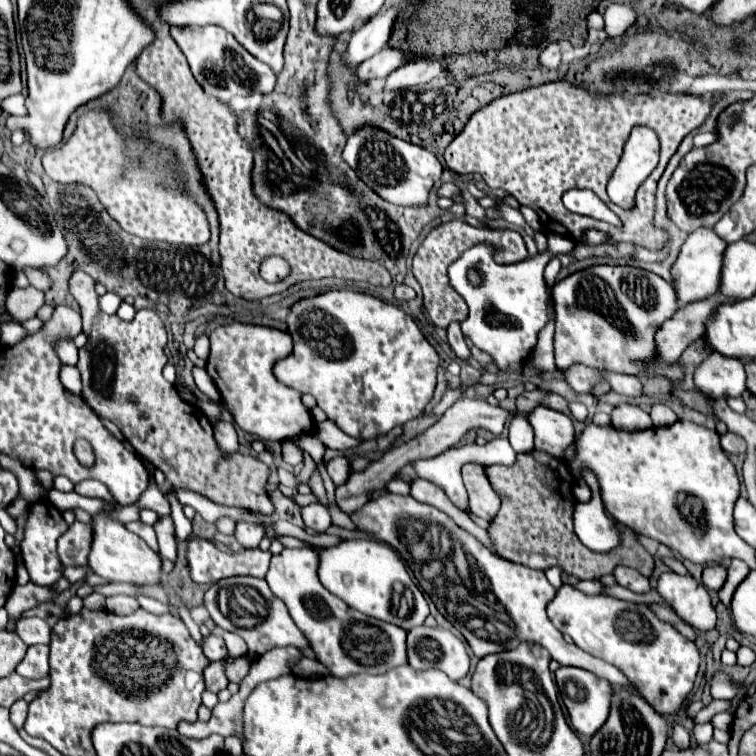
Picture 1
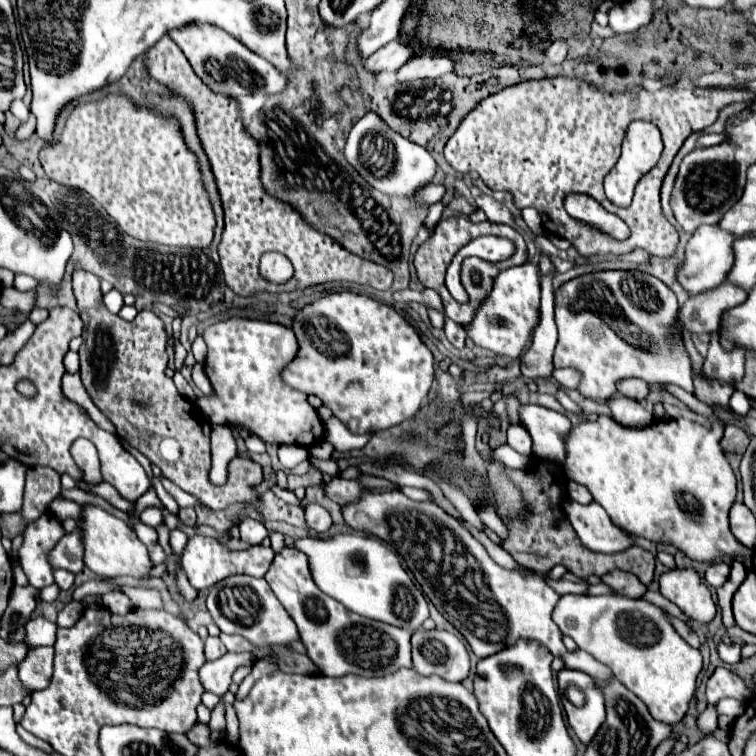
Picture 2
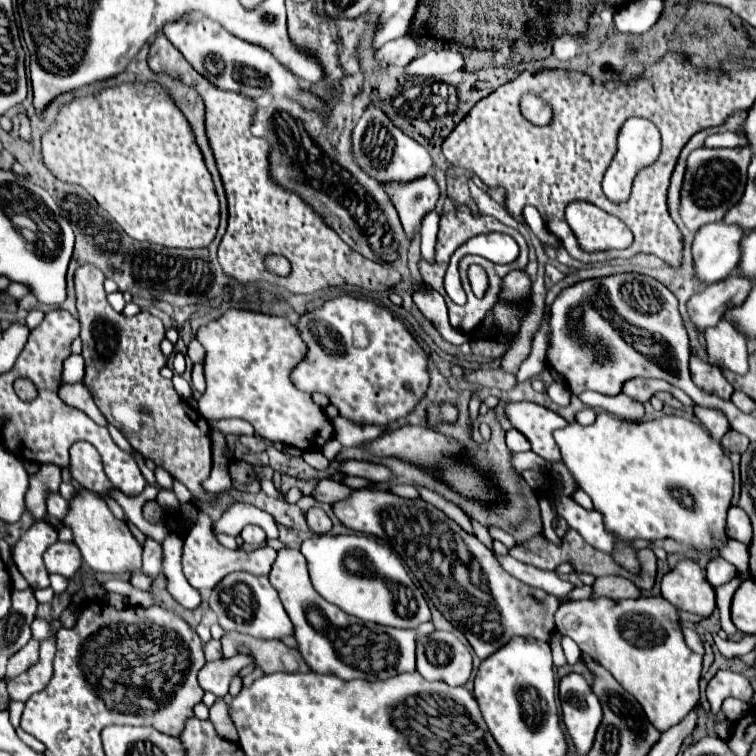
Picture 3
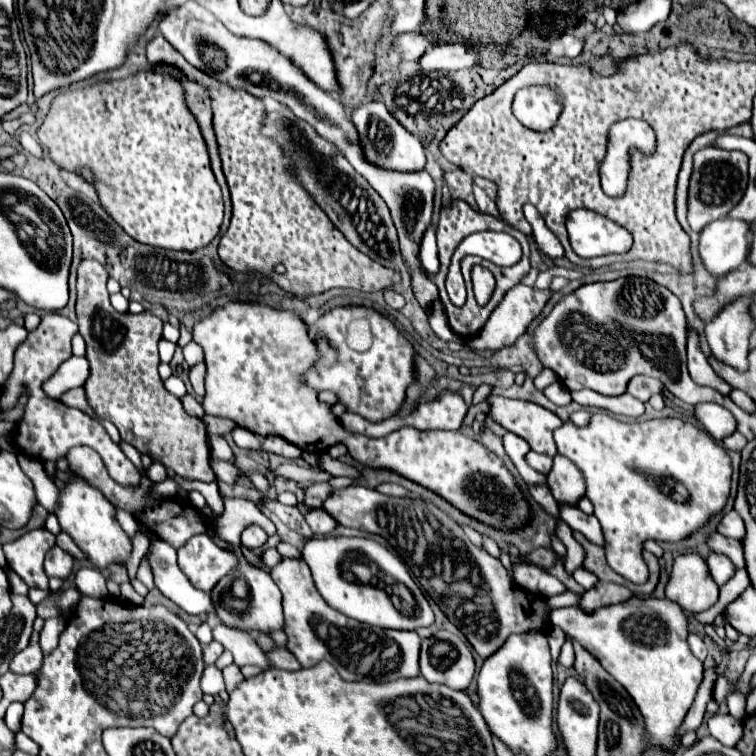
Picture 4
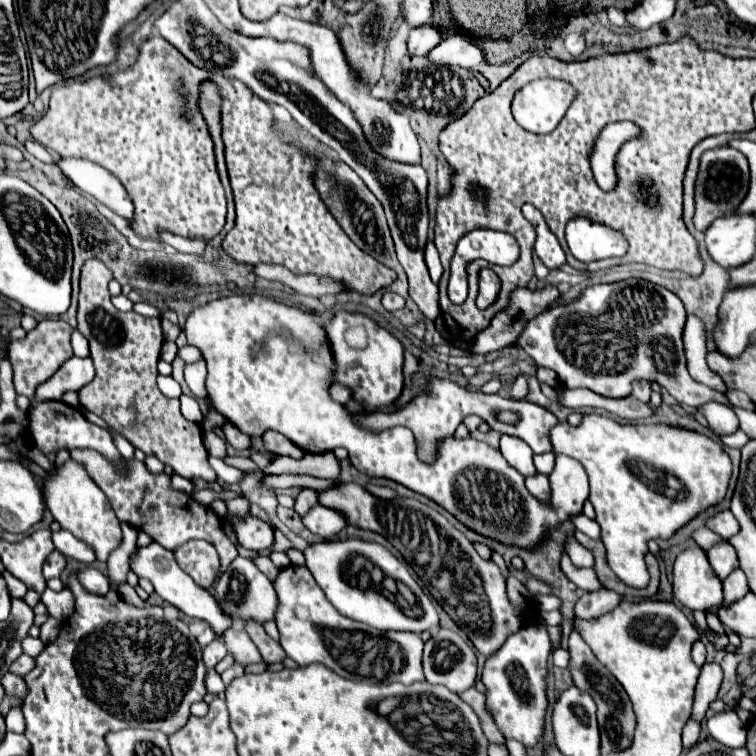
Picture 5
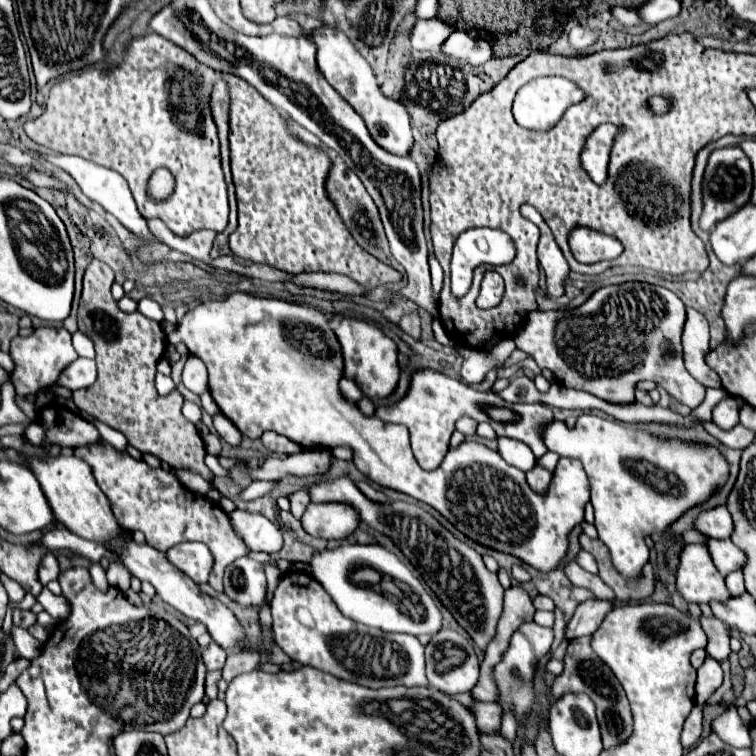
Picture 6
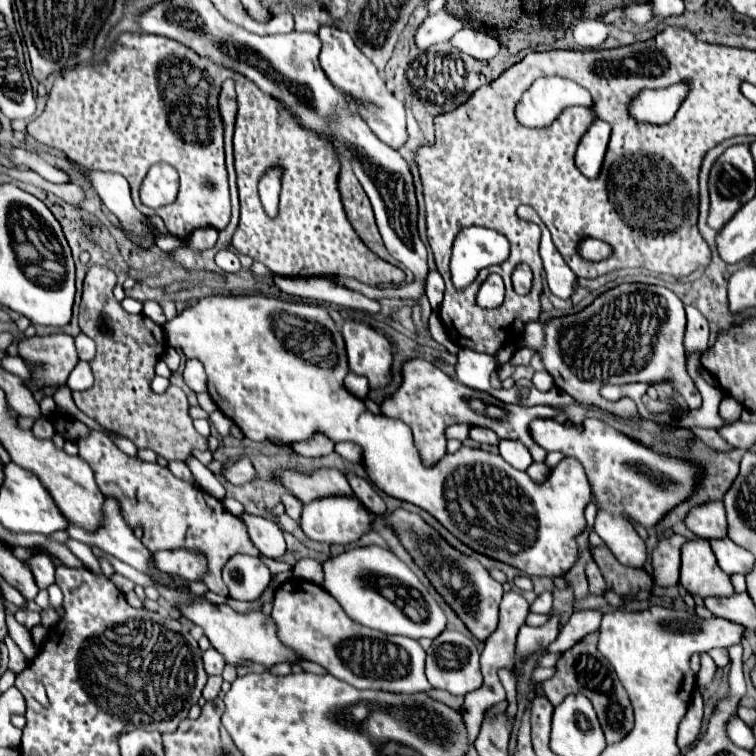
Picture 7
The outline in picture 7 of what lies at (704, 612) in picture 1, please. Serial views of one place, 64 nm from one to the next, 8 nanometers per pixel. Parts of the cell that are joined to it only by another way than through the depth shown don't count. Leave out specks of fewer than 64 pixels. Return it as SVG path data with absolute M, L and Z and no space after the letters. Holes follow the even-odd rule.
M704 538L690 540L682 546L680 586L690 596L700 596L702 600L726 598L734 594L730 576L720 570L710 544Z

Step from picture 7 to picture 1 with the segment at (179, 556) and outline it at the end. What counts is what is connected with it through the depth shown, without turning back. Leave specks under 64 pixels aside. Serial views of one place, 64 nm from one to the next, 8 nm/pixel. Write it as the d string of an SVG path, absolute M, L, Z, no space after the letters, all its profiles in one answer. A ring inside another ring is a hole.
M192 538L188 544L190 574L198 584L212 584L228 576L264 578L268 572L270 556L270 552L262 552L260 548L226 554L204 538Z

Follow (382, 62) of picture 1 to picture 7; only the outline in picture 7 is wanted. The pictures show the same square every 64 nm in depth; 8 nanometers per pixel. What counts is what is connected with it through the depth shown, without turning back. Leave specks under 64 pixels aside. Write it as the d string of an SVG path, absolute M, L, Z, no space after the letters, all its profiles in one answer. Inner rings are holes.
M446 12L428 16L420 24L420 28L416 30L416 36L414 36L414 42L420 50L428 50L428 48L448 42L448 40L450 40L450 36L448 36L448 14Z

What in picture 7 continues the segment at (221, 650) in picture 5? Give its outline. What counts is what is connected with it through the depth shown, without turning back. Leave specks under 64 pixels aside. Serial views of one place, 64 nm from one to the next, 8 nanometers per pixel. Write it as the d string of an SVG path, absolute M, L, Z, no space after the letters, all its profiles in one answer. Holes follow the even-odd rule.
M208 648L204 652L204 668L206 668L208 674L222 674L224 656L216 648Z

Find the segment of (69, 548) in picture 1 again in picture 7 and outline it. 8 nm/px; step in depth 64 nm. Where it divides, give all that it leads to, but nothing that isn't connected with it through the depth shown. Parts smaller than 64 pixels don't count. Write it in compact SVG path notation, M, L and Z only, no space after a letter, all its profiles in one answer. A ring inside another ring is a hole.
M40 552L40 554L34 554L30 560L28 560L30 568L32 568L32 574L36 578L36 584L40 588L48 588L50 584L54 584L54 572L56 572L56 564L54 564L54 558L46 552Z

